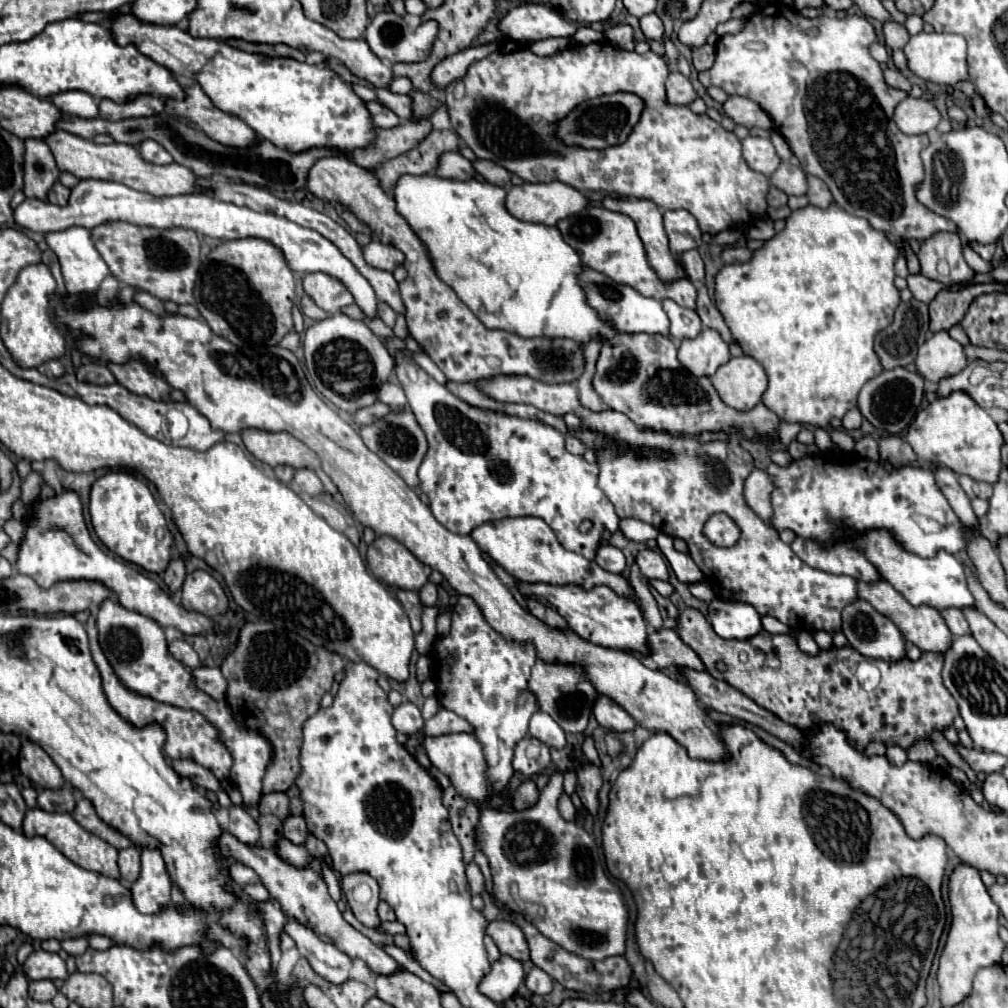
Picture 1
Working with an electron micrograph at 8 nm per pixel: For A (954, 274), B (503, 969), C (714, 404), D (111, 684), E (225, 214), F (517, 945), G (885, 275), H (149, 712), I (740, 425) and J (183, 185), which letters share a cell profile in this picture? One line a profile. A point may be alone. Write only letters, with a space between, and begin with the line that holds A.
A
B
C I
D H
E
F
G
J

